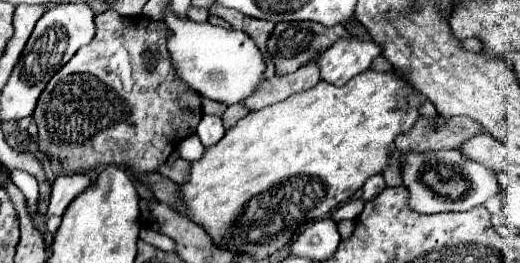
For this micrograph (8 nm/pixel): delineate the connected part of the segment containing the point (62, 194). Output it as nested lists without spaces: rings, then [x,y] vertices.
[[[75,173],[75,175],[59,175],[53,181],[53,193],[47,205],[45,219],[49,217],[61,217],[61,213],[67,209],[67,205],[73,201],[73,197],[87,189],[91,183],[91,177],[87,173]]]

